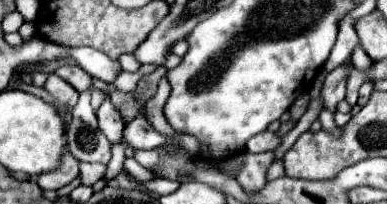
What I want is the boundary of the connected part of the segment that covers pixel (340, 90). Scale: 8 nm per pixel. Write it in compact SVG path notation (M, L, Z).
M341 64L337 66L323 84L321 96L323 96L323 106L329 110L335 110L337 102L341 102L345 98L345 86L347 86L347 76L349 76L349 66Z

